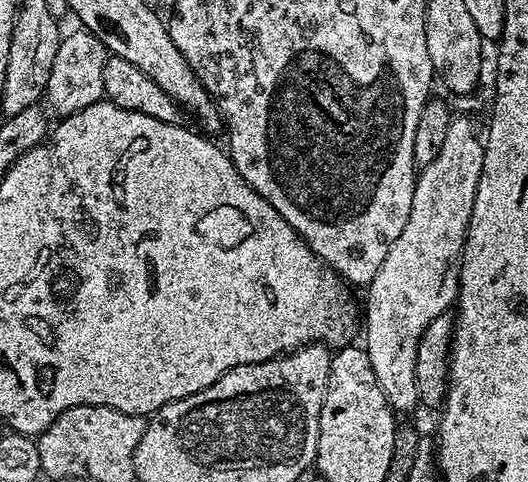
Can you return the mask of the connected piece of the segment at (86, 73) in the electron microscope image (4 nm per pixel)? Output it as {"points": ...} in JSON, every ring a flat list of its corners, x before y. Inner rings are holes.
{"points":[[75,30,63,37,58,46,58,55,54,58,54,66,50,69,50,82,46,93,46,104,53,113,57,112,57,117,63,118,82,110,91,104,101,103,105,99,103,74,106,70,106,62,110,55,103,42,92,32]]}

